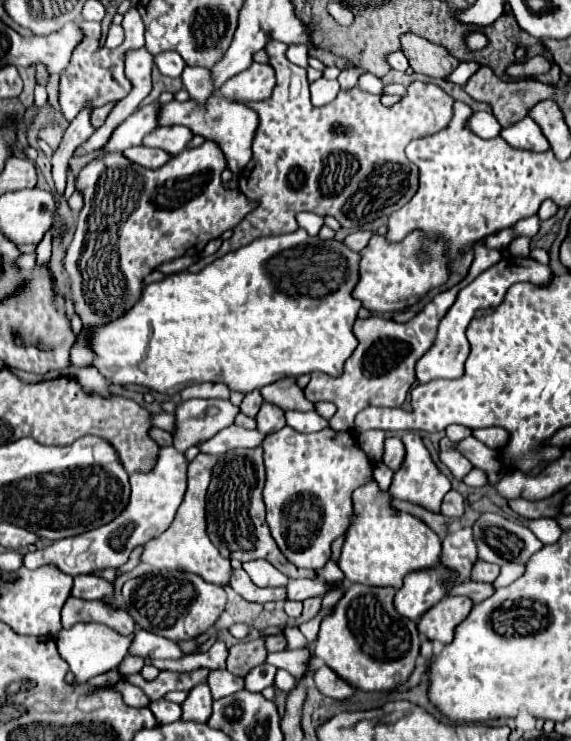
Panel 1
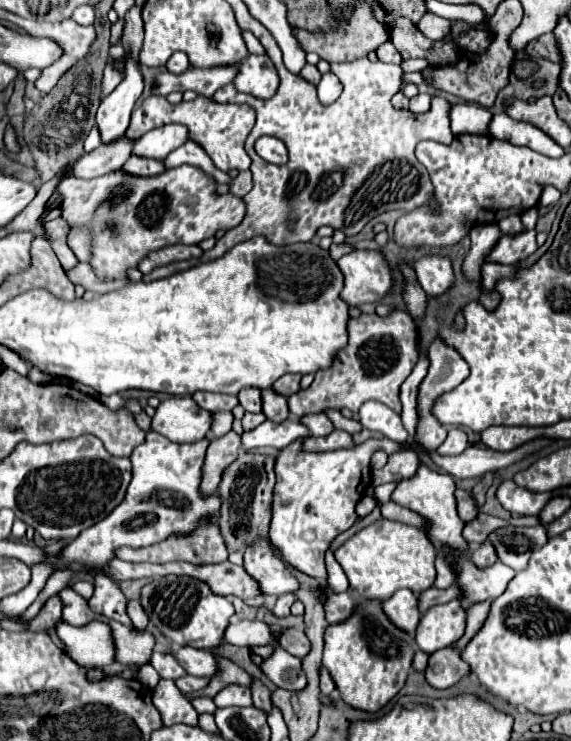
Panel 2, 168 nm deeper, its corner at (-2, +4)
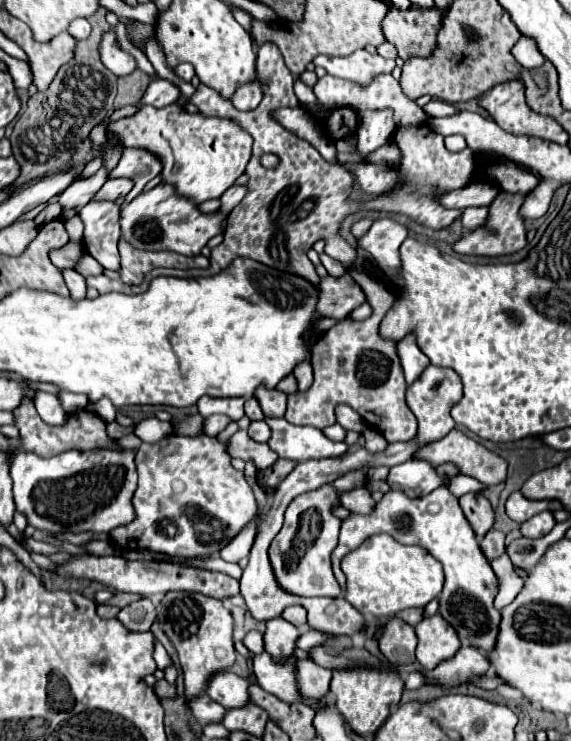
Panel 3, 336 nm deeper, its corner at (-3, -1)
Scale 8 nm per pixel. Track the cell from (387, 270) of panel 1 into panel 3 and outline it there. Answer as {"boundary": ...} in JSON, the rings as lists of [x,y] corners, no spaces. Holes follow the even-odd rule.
{"boundary":[[[345,273],[343,279],[325,277],[319,283],[319,299],[317,313],[329,319],[345,319],[349,311],[365,303],[365,295],[357,283]]]}

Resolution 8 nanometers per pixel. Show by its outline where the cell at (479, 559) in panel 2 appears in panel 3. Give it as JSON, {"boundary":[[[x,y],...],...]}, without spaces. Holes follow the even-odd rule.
{"boundary":[[[491,529],[481,541],[481,549],[487,555],[487,559],[495,559],[495,557],[503,555],[505,553],[505,533]]]}

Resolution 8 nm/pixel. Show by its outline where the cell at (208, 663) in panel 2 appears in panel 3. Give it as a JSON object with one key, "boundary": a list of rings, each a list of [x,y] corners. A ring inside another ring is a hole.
{"boundary":[[[221,671],[215,679],[211,679],[207,687],[207,695],[223,705],[225,709],[239,709],[245,707],[249,699],[249,681],[231,673],[231,671]]]}

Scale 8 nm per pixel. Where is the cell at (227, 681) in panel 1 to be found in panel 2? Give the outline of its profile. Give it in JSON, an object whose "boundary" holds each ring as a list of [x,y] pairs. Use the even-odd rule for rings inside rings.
{"boundary":[[[228,684],[226,688],[222,688],[214,696],[214,704],[218,708],[222,708],[222,706],[250,706],[252,704],[250,688],[248,686],[240,686],[240,684]]]}

